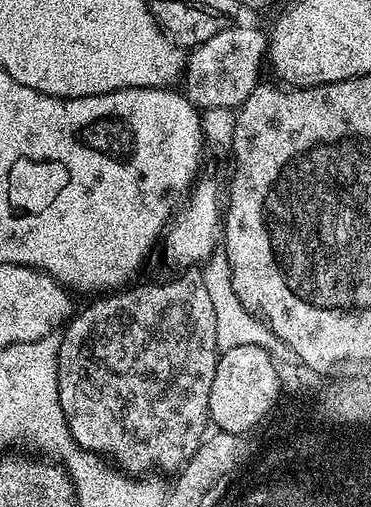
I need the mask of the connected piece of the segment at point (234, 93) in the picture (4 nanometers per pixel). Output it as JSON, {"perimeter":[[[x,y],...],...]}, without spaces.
{"perimeter":[[[233,26],[214,34],[204,44],[191,49],[186,60],[186,95],[197,109],[211,110],[218,107],[239,108],[242,102],[261,83],[260,67],[270,52],[270,40],[256,28]]]}

